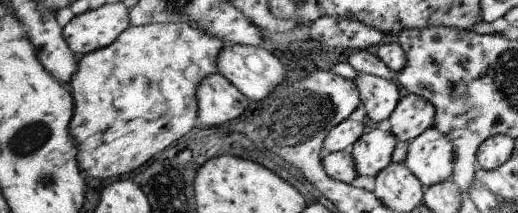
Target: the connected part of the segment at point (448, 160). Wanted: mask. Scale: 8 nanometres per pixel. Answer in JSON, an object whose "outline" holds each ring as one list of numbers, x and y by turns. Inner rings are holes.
{"outline":[[431,127,409,144,405,166,426,187,452,179,454,144,441,131]]}

